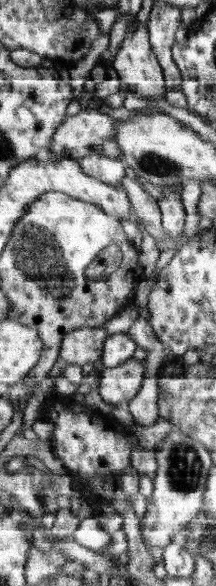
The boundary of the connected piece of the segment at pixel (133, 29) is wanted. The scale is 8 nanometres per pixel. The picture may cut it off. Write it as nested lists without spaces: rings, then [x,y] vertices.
[[[132,17],[132,21],[128,23],[126,27],[126,35],[118,47],[118,53],[114,57],[114,69],[120,77],[122,83],[128,83],[134,91],[142,93],[144,97],[158,97],[158,95],[164,95],[168,93],[166,89],[166,71],[154,51],[154,45],[152,45],[152,35],[150,35],[150,27],[148,23],[138,23],[136,17]]]

